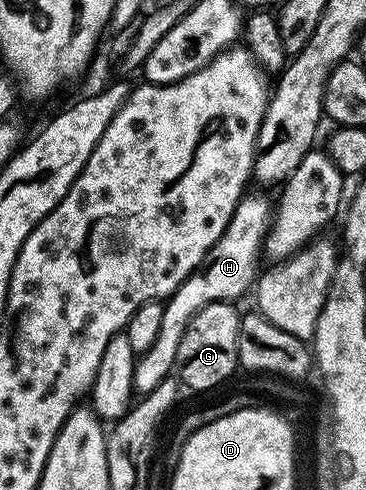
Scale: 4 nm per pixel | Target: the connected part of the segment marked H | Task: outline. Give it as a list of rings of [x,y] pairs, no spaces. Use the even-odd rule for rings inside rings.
[[[250,191],[239,201],[236,211],[224,231],[224,235],[220,235],[220,239],[216,239],[216,243],[206,252],[202,264],[195,269],[194,274],[184,283],[180,283],[180,287],[165,302],[164,323],[160,323],[160,335],[156,335],[156,343],[152,343],[152,347],[148,347],[148,351],[141,354],[134,363],[135,394],[148,394],[157,387],[162,380],[171,376],[172,370],[175,368],[174,360],[176,359],[176,351],[180,347],[180,339],[184,339],[186,324],[188,324],[205,305],[213,301],[228,301],[234,303],[237,302],[237,297],[244,296],[246,292],[247,296],[247,294],[251,292],[252,286],[255,284],[256,278],[260,273],[258,260],[263,260],[264,257],[266,233],[270,230],[271,220],[271,198],[269,201],[268,198],[261,197],[260,194]]]

